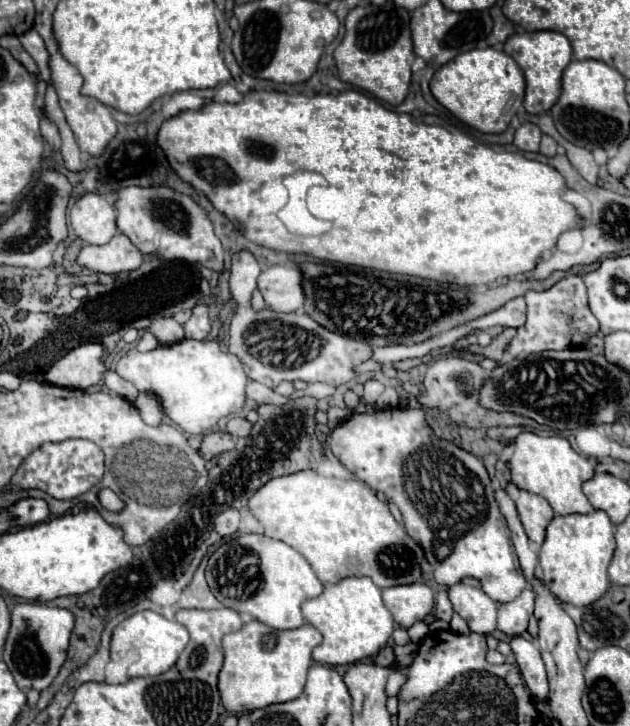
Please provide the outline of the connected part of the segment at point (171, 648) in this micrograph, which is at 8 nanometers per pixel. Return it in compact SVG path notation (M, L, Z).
M142 610L142 612L128 616L114 628L112 640L110 640L110 658L122 660L128 654L136 652L136 656L132 658L132 662L128 666L128 676L130 678L158 676L160 672L168 672L168 668L172 668L172 664L176 664L176 660L186 644L188 644L188 630L180 622L168 620L162 614L156 614L152 610Z

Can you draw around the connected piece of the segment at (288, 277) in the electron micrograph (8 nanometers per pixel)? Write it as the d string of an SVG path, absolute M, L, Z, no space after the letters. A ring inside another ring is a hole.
M294 264L270 266L258 276L258 290L274 312L300 312L304 290L300 288L300 270Z

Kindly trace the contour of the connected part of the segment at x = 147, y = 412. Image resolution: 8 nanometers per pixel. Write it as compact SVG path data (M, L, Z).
M142 392L142 394L138 396L138 400L134 402L134 406L136 406L140 418L142 418L148 426L160 426L160 424L162 424L162 416L164 416L164 414L162 414L162 404L160 404L160 400L158 400L156 396Z

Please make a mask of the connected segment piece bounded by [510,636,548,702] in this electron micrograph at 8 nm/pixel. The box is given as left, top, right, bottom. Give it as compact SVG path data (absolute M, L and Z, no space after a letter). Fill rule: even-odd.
M512 636L510 640L512 654L516 658L516 664L520 668L520 674L530 688L530 694L538 698L540 702L546 702L548 698L548 680L546 680L546 668L540 656L540 650L522 636Z

